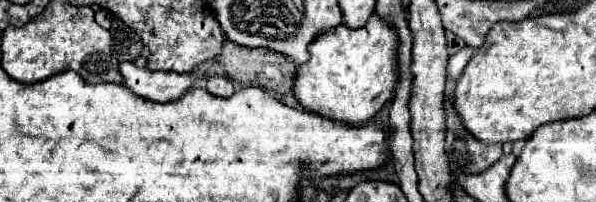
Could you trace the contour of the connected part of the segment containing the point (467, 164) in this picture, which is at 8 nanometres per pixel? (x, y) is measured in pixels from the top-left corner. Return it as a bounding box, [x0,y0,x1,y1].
[445,97,503,173]

